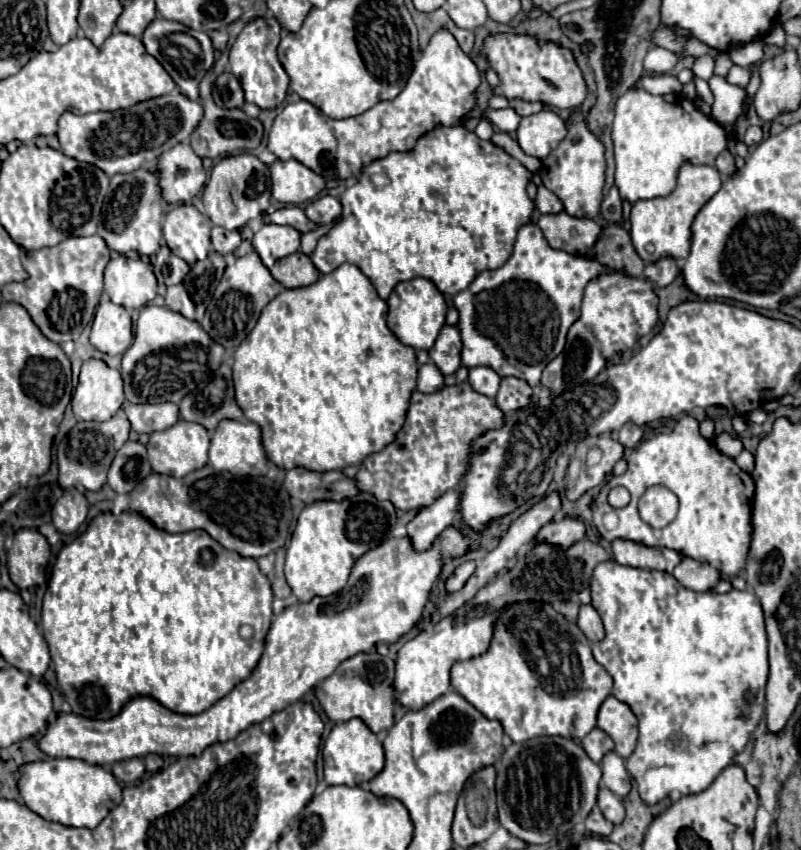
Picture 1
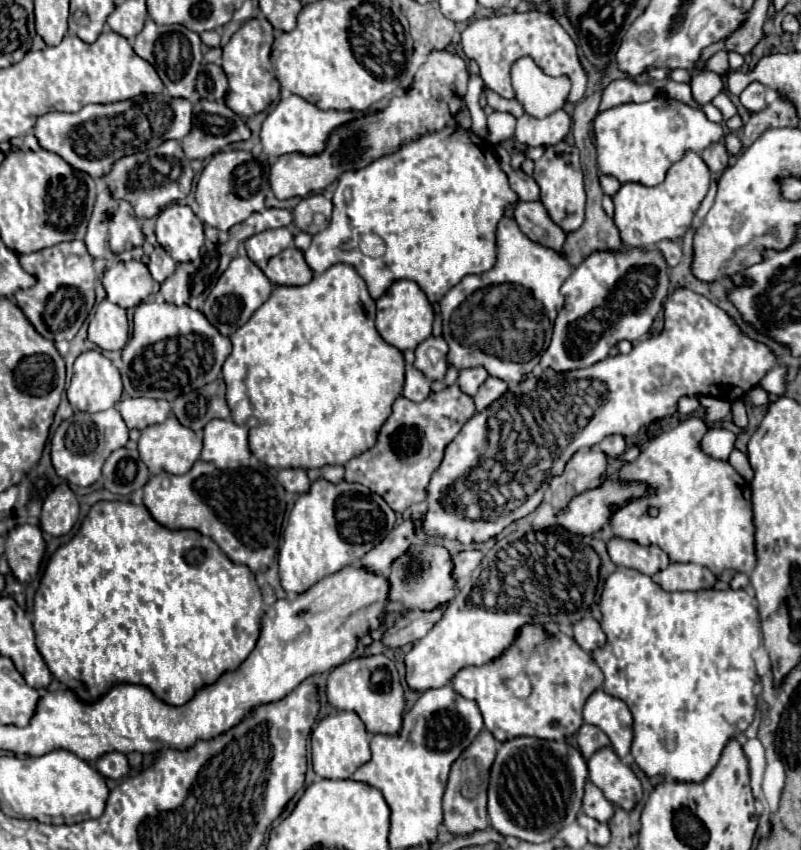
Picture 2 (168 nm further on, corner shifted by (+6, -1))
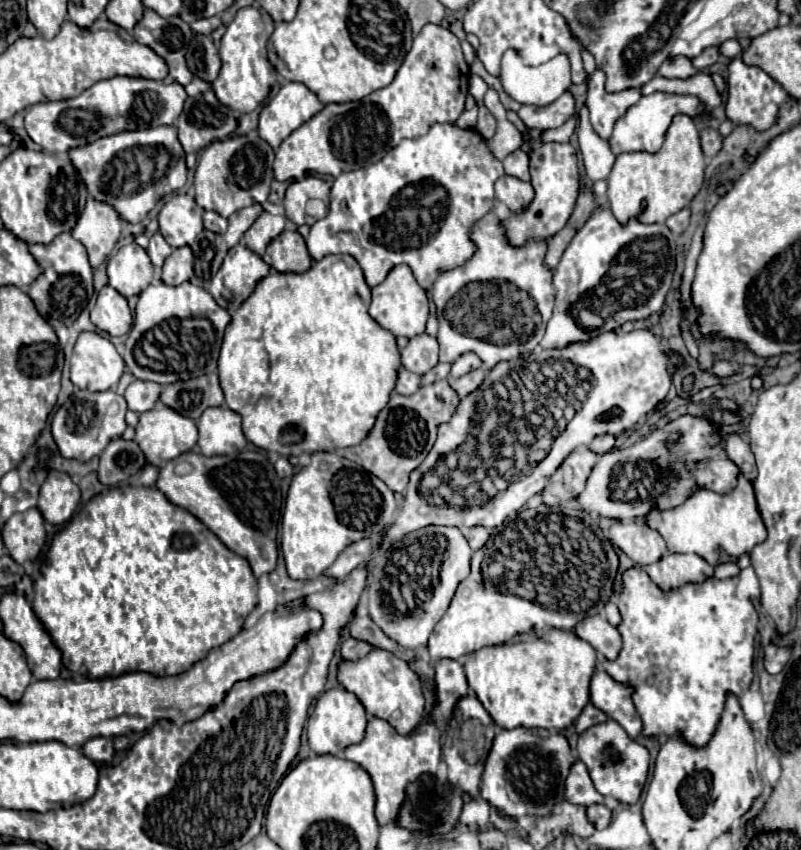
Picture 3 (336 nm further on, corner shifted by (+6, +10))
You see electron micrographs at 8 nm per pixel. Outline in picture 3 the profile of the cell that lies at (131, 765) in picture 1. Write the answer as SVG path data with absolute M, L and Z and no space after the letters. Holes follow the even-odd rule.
M92 738L82 746L82 752L96 764L108 764L114 758L112 738Z

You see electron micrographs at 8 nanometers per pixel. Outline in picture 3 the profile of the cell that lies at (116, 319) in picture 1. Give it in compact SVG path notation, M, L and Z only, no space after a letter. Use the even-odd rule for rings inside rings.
M104 286L90 312L90 320L98 330L110 336L122 336L132 326L132 312L122 294L118 294L112 286Z

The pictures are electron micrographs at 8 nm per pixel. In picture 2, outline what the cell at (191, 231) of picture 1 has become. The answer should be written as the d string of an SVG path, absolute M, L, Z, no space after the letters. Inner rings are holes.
M174 203L158 215L156 237L174 261L194 261L204 245L204 223L188 205Z

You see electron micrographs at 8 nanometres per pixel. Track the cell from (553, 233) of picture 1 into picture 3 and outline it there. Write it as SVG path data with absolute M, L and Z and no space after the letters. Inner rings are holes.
M502 176L496 182L496 198L506 204L510 212L524 212L530 206L530 200L534 200L534 188L530 182Z

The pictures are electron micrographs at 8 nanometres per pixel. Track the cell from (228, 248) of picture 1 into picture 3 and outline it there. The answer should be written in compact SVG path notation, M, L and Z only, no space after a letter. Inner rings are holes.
M204 212L204 228L206 230L216 232L216 234L224 234L226 226L228 226L228 222L222 216L218 216L216 212Z

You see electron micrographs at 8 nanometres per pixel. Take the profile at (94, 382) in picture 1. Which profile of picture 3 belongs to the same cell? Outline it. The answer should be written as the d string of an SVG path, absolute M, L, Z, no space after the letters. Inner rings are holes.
M82 332L78 336L70 360L70 380L74 386L90 392L112 390L122 372L124 360L108 338L96 332Z

